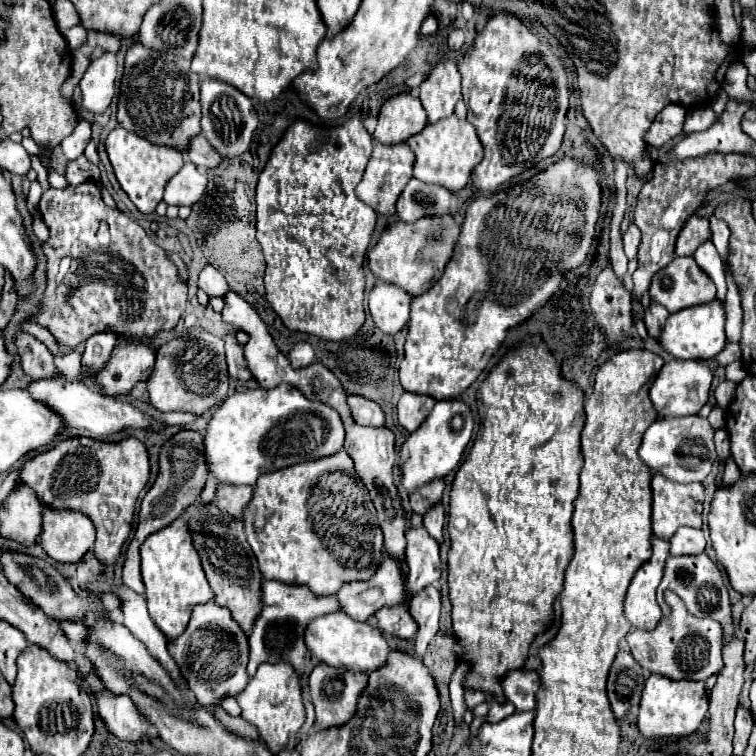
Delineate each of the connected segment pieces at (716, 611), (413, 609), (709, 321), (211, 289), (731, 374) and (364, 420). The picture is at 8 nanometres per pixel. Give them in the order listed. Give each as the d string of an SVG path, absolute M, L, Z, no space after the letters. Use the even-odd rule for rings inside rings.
M694 554L694 556L668 556L666 560L666 566L664 566L664 578L658 586L658 604L662 608L662 614L670 614L670 606L664 602L664 590L672 590L676 592L682 602L686 604L686 610L692 614L692 616L698 616L698 618L712 618L720 624L724 624L724 630L726 634L730 636L730 628L732 628L732 614L730 614L730 598L728 598L728 590L724 586L724 580L722 580L722 572L718 570L716 562L712 562L708 558L708 554Z
M436 586L424 588L420 594L416 594L408 602L408 608L410 608L410 614L414 616L414 620L418 622L414 652L416 652L416 656L422 656L430 644L430 638L434 638L438 632L440 608L442 608L438 588Z
M716 298L714 302L706 302L702 306L692 306L692 308L670 314L658 340L676 358L682 358L682 360L710 360L726 344L724 322L726 322L724 302Z
M206 264L202 270L200 270L200 276L198 276L198 286L208 294L208 296L224 296L230 288L224 280L224 276L212 266L212 264Z
M738 360L738 362L732 362L732 364L726 366L726 378L728 378L728 380L732 380L732 382L740 382L744 376L746 376L746 370L744 370L744 366L742 366L740 360Z
M348 396L348 404L352 408L352 416L360 426L374 426L374 428L384 428L386 426L386 416L380 404L366 400L362 396Z

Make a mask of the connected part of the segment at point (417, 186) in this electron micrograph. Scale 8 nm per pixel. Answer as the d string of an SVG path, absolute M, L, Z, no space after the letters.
M412 178L396 202L396 214L404 222L414 222L422 216L442 216L450 212L452 192L442 186L428 186Z

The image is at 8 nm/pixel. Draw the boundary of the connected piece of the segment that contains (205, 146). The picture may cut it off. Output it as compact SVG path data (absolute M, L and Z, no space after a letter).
M202 134L190 140L190 150L186 154L198 168L216 168L222 162L222 156L206 142Z

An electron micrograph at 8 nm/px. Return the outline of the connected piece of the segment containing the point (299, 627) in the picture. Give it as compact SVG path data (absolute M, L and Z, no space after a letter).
M262 580L262 612L258 614L252 632L250 632L250 662L248 662L248 674L254 676L258 666L262 662L288 662L296 668L300 682L302 682L302 698L304 698L304 706L306 706L306 722L300 728L300 740L310 736L312 724L314 724L314 706L308 698L308 688L306 688L306 680L300 672L300 668L306 662L308 650L304 646L304 630L308 626L308 622L312 622L314 618L322 616L322 614L330 614L340 610L338 606L338 598L336 596L316 596L308 586L294 586L294 584L284 584L284 582L276 582L276 580Z

